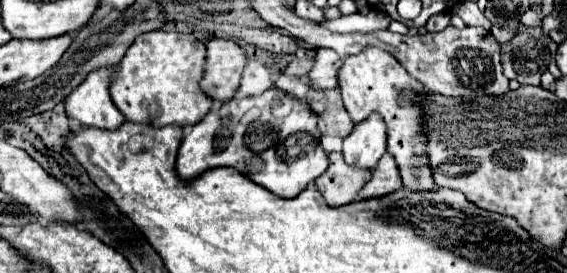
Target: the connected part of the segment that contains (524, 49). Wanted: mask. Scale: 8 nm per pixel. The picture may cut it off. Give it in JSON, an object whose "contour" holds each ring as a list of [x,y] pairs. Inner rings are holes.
{"contour":[[[527,29],[501,45],[503,73],[507,79],[517,79],[521,85],[539,85],[543,71],[549,65],[549,37],[543,29]]]}

